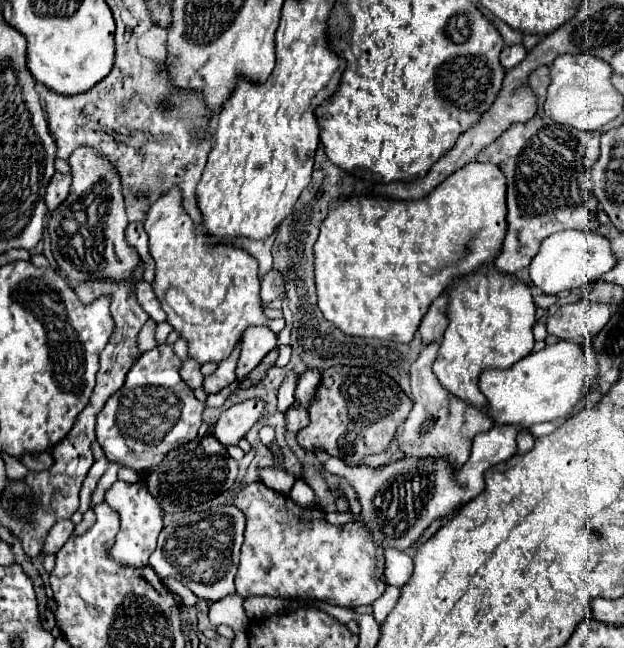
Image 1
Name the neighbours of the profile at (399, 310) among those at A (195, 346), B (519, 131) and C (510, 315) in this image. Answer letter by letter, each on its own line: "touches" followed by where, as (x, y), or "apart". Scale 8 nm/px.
A: apart
B: touches (506, 202)
C: touches (463, 276)

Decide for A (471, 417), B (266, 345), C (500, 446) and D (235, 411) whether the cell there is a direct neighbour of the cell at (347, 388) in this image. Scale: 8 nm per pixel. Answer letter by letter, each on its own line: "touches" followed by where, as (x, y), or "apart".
A: touches (405, 418)
B: apart
C: touches (344, 461)
D: apart

